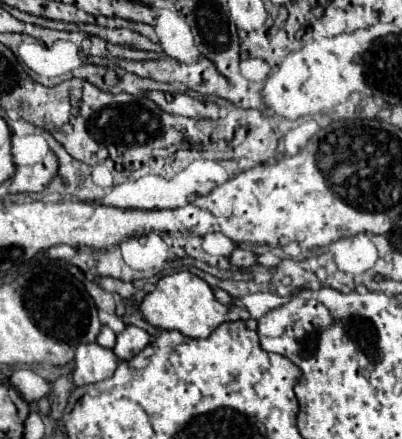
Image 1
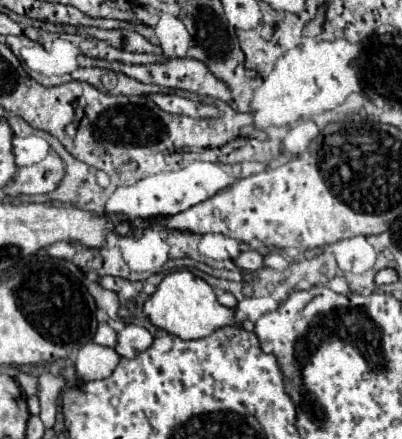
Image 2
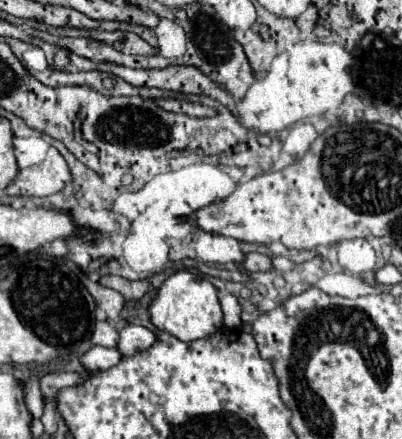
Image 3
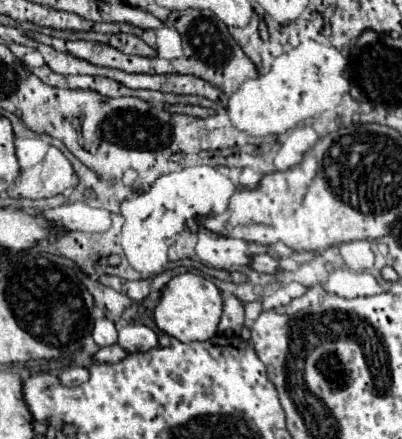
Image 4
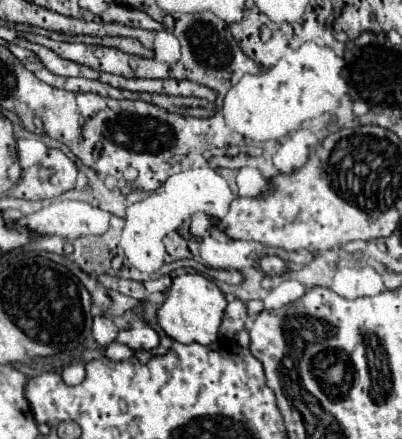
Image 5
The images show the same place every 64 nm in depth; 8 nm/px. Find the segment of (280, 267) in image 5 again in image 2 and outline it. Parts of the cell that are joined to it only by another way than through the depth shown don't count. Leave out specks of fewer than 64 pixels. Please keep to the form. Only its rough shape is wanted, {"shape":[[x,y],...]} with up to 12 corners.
{"shape":[[254,250],[240,252],[234,260],[238,268],[252,270],[264,266]]}

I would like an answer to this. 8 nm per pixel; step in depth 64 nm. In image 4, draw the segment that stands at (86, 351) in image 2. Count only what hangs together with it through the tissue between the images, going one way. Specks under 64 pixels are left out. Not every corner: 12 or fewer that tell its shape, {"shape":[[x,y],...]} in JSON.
{"shape":[[118,344],[100,348],[92,356],[100,364],[116,364],[126,352]]}

